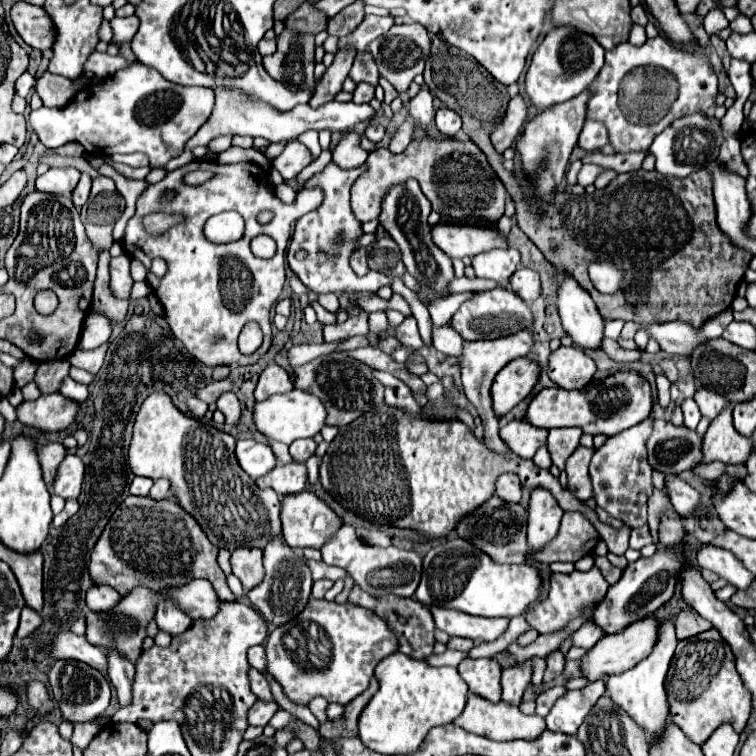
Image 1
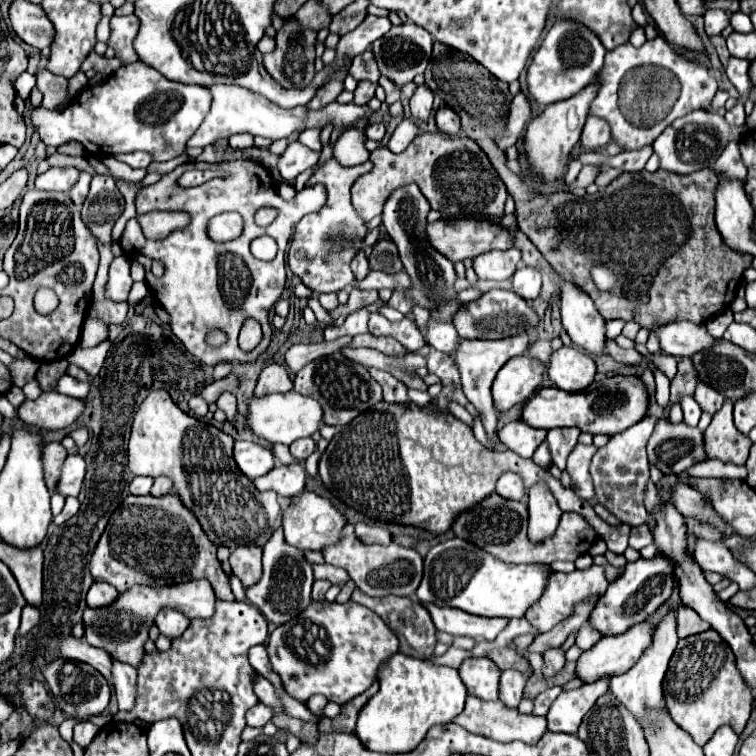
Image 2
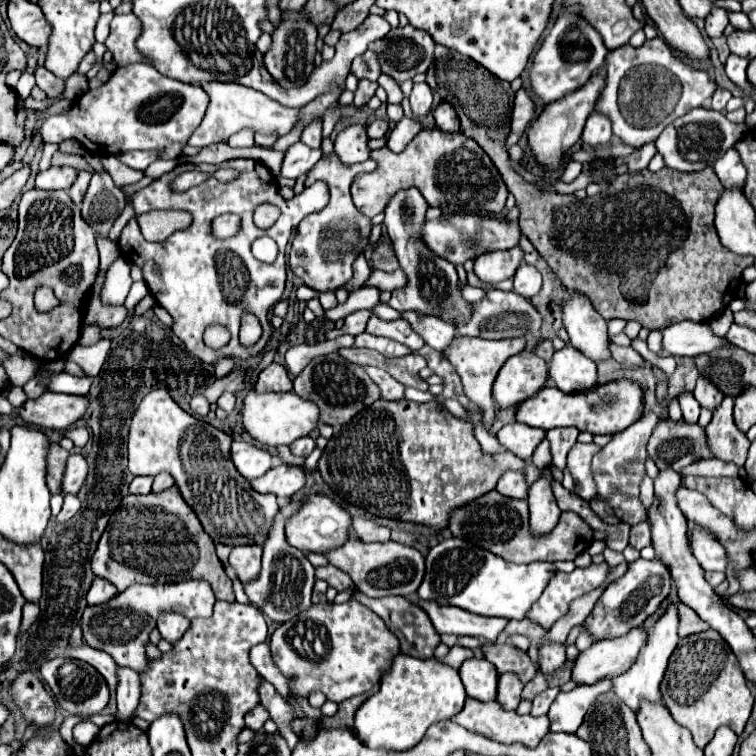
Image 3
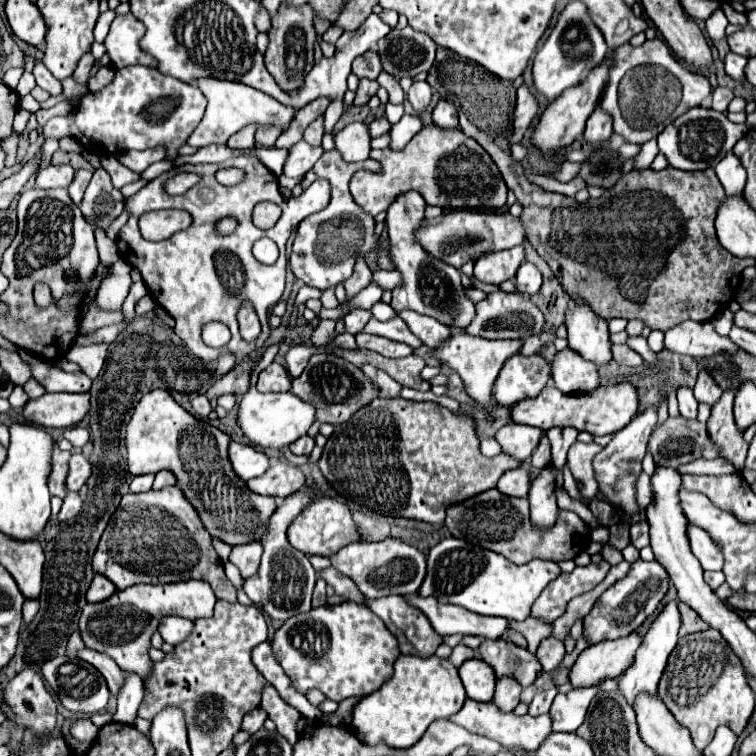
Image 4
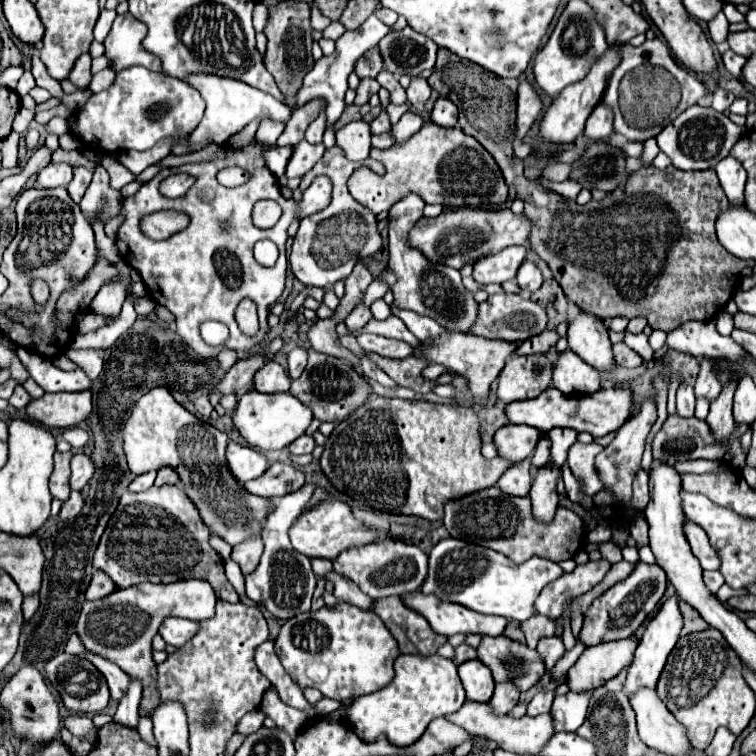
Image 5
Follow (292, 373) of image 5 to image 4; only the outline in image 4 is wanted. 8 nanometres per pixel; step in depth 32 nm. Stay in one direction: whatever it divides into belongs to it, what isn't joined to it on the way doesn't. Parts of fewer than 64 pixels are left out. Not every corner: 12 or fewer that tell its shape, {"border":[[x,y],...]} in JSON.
{"border":[[292,346],[286,354],[288,372],[298,378],[312,354],[328,348]]}

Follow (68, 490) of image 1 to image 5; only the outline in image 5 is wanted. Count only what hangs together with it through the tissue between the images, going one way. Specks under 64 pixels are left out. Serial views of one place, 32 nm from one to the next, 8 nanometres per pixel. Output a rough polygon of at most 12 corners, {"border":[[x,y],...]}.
{"border":[[86,454],[72,456],[70,488],[82,490],[94,474]]}

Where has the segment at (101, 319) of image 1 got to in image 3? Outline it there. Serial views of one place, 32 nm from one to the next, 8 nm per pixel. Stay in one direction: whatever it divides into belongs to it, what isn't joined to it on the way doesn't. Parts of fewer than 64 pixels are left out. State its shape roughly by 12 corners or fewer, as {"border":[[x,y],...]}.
{"border":[[86,324],[80,334],[82,346],[102,340],[102,326]]}

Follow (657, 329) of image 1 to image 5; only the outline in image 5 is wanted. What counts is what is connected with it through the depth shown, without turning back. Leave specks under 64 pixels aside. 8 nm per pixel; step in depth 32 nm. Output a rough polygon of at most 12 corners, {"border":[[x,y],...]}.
{"border":[[714,322],[668,332],[670,350],[696,358],[740,360],[746,350]]}

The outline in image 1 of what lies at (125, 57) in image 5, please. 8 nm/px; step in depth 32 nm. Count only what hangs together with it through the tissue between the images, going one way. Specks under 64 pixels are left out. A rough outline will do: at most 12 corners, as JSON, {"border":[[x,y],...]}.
{"border":[[138,16],[114,18],[112,42],[122,42],[120,54],[136,60],[130,40],[138,30]]}

